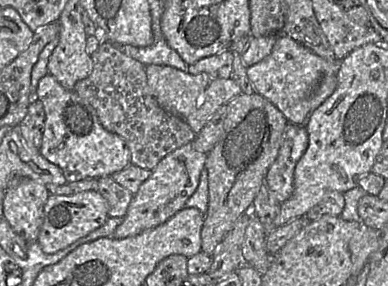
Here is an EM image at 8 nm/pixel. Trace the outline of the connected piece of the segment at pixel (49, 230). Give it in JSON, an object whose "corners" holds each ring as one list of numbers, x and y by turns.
{"corners":[[97,190,73,195,50,195,44,206,37,242,43,252,54,254,101,227,108,217,108,202]]}

